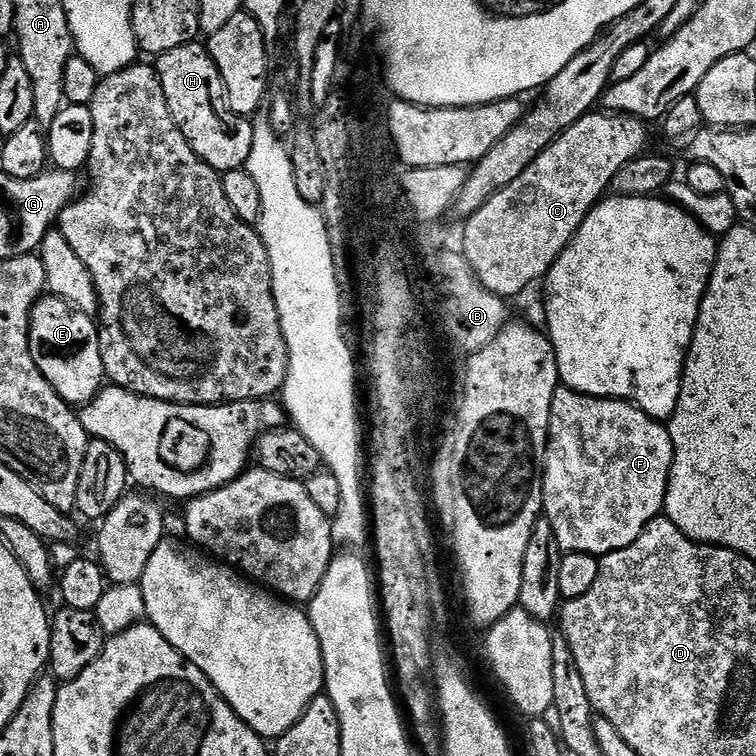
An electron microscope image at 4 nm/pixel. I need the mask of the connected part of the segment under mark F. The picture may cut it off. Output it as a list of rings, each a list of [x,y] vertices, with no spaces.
[[[563,386],[556,389],[554,402],[550,406],[550,430],[548,431],[548,452],[544,456],[544,510],[543,519],[550,522],[554,529],[555,540],[565,552],[590,553],[599,558],[614,550],[622,550],[642,534],[642,530],[664,510],[664,499],[668,489],[670,470],[674,462],[674,446],[667,427],[661,421],[650,418],[641,408],[626,400],[604,400],[600,396],[587,396]]]

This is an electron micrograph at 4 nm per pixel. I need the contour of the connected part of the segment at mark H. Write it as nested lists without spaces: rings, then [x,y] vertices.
[[[200,42],[183,44],[178,50],[155,57],[154,67],[162,82],[162,94],[166,94],[170,114],[186,142],[190,142],[194,154],[221,174],[244,168],[250,158],[250,146],[254,146],[253,121],[230,110],[222,74],[218,74],[218,66],[214,66],[214,58],[210,58],[207,47]]]

